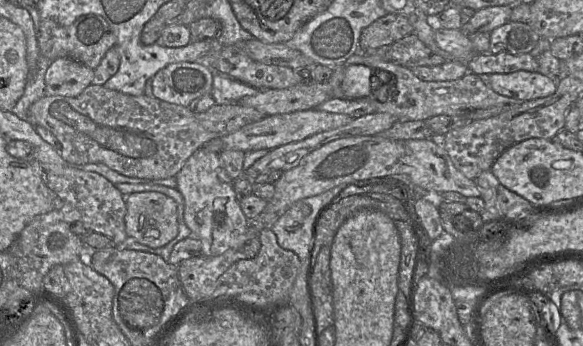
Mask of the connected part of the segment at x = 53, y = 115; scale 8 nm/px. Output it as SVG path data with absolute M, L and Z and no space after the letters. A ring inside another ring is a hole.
M93 84L76 97L43 96L28 109L28 121L54 135L61 145L61 156L69 165L100 163L127 177L144 179L176 177L187 159L207 142L259 121L265 116L257 109L239 103L215 104L203 113L195 113L188 107L145 94L132 96Z

